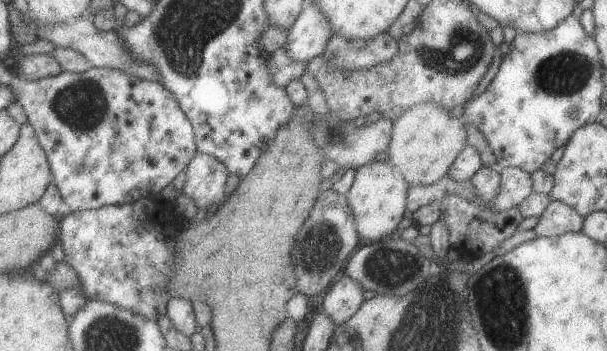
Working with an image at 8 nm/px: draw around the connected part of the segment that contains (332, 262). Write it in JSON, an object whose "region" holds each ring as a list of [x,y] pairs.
{"region":[[[333,189],[323,190],[316,202],[311,216],[297,232],[295,246],[291,250],[291,262],[295,266],[299,292],[307,294],[307,297],[327,290],[361,245],[361,238],[355,226],[355,214],[349,206],[347,195],[337,193]]]}

